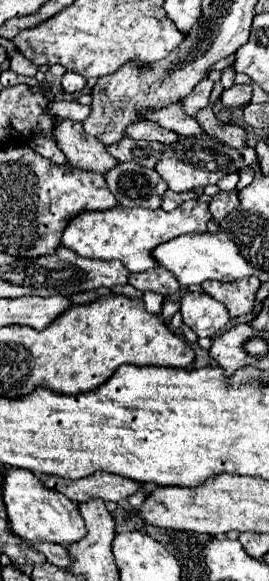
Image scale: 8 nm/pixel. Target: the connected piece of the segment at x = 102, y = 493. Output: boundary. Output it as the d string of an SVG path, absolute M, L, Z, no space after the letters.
M96 472L96 474L80 478L80 480L66 480L60 476L40 476L40 480L48 488L56 488L62 494L66 494L72 502L82 502L88 498L120 502L138 490L144 490L146 494L150 494L150 488L146 484L128 480L128 478L122 478L116 474L108 474L108 472Z

